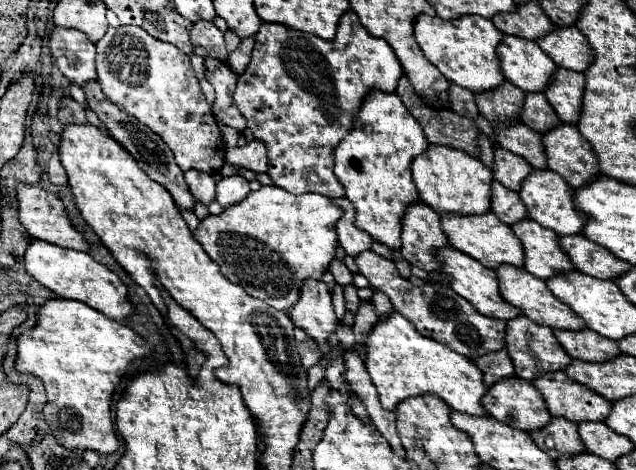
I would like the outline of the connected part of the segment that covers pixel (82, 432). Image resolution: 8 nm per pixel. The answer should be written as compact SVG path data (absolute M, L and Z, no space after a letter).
M50 299L38 311L38 323L34 329L28 329L18 337L18 371L30 371L44 381L48 407L44 407L44 419L52 429L52 435L58 443L76 453L96 451L96 453L116 453L118 451L118 437L112 423L112 395L120 385L122 377L126 377L128 367L134 359L150 357L150 345L134 333L130 327L102 315L100 311L88 307L86 303L70 301L70 299Z

